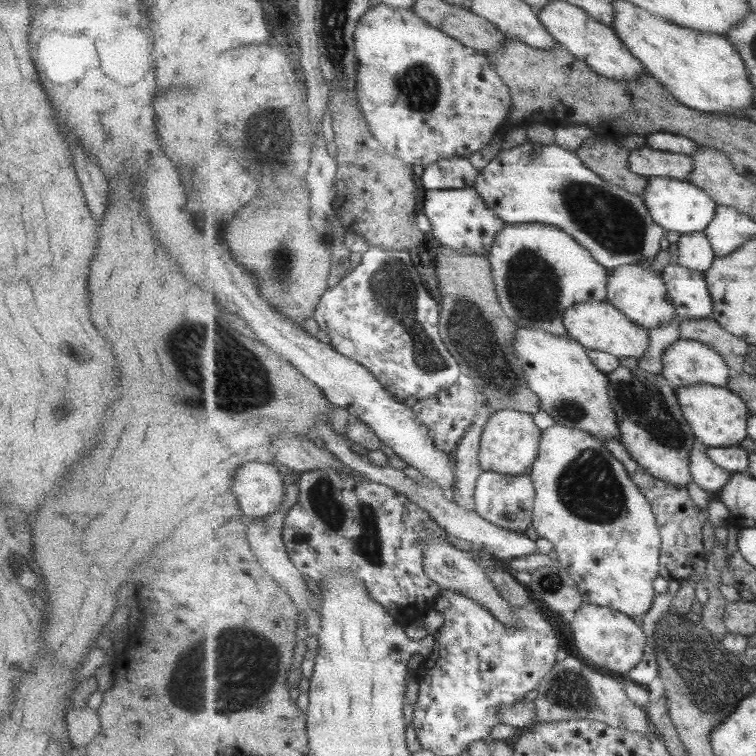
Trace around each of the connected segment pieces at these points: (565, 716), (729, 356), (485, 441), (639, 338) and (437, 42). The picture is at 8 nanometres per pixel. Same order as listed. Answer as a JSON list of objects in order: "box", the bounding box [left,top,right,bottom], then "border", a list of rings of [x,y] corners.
[{"box":[534,655,652,734],"border":[[[578,655],[567,656],[556,663],[553,670],[540,682],[534,703],[538,712],[537,723],[589,719],[607,722],[613,727],[623,726],[641,734],[652,732],[646,708],[629,698],[624,682],[592,670]]]},{"box":[680,317,751,372],"border":[[[712,317],[682,320],[680,335],[681,339],[693,339],[713,347],[725,358],[731,371],[748,372],[747,356],[751,346]]]},{"box":[480,410,544,476],"border":[[[519,410],[495,411],[489,418],[480,440],[480,463],[485,471],[513,476],[530,475],[540,453],[544,430],[533,422],[533,416]]]},{"box":[564,301,651,359],"border":[[[587,301],[573,305],[564,314],[564,325],[569,336],[587,349],[599,350],[613,354],[617,358],[641,359],[649,352],[651,340],[645,327],[634,323],[624,312],[608,301]]]},{"box":[354,3,512,166],"border":[[[382,3],[379,6],[373,6],[367,14],[360,18],[355,29],[354,37],[357,58],[360,64],[357,76],[358,85],[356,86],[360,109],[366,116],[372,133],[376,135],[377,140],[393,156],[414,166],[425,166],[426,164],[431,164],[432,162],[446,158],[468,158],[471,154],[475,154],[475,152],[481,150],[484,146],[487,146],[495,136],[501,138],[505,133],[506,127],[509,126],[508,123],[505,123],[505,116],[509,114],[509,108],[512,107],[512,93],[509,90],[508,83],[497,74],[497,71],[489,62],[489,57],[485,52],[465,46],[464,43],[459,42],[452,35],[445,34],[445,31],[431,26],[424,18],[421,18],[412,10],[395,9]]]}]

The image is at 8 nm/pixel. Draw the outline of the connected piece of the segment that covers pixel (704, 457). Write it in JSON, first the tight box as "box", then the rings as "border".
{"box":[689,446,731,493],"border":[[[695,446],[689,453],[693,483],[708,493],[717,493],[729,484],[731,472],[718,465],[707,452],[707,447]]]}

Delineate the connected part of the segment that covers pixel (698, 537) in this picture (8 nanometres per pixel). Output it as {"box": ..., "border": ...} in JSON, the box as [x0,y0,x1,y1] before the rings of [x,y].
{"box":[603,439,708,582],"border":[[[619,439],[603,441],[604,445],[612,451],[613,456],[624,463],[633,482],[636,482],[637,487],[641,488],[641,493],[644,493],[652,503],[662,540],[660,576],[667,581],[674,579],[678,582],[682,579],[694,579],[695,576],[701,576],[707,570],[707,554],[703,546],[703,526],[708,520],[707,513],[689,498],[685,486],[673,486],[661,481],[651,475],[646,468],[640,466],[636,460],[633,460],[626,446]]]}

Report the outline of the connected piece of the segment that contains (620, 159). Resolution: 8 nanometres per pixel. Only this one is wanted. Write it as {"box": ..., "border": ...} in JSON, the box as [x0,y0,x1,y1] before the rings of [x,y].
{"box":[575,138,648,197],"border":[[[596,138],[588,139],[585,144],[579,148],[575,153],[581,157],[585,166],[591,170],[596,171],[601,178],[604,178],[608,183],[623,187],[630,193],[642,197],[644,190],[648,188],[648,177],[635,174],[629,164],[629,156],[631,152],[625,150],[623,147],[617,146],[615,141],[607,141],[607,143],[597,142]]]}

